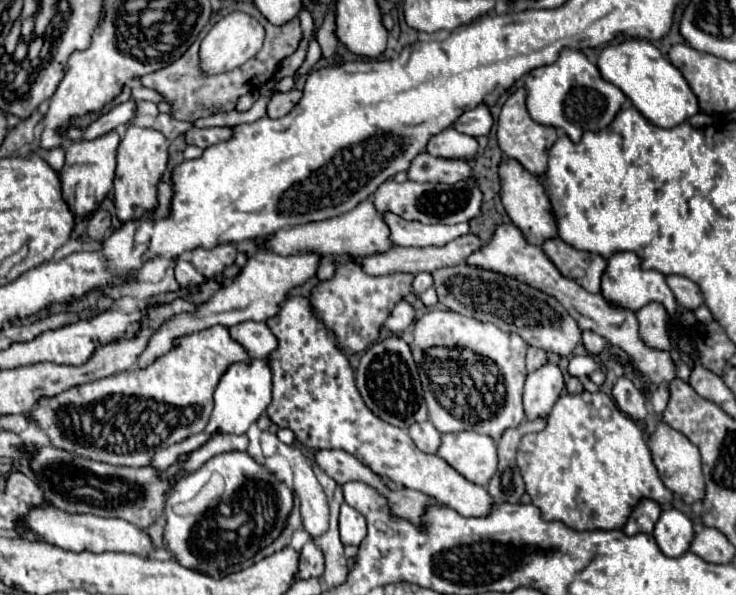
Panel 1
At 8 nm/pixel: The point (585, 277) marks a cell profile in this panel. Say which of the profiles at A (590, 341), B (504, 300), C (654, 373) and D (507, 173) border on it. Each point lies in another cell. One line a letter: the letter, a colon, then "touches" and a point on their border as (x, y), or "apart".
A: apart
B: apart
C: touches (567, 276)
D: touches (547, 240)

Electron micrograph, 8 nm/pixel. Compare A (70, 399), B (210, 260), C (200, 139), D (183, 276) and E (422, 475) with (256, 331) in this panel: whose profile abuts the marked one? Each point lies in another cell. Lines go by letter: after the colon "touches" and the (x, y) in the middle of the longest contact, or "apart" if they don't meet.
A: touches (239, 342)
B: apart
C: apart
D: apart
E: touches (276, 338)

